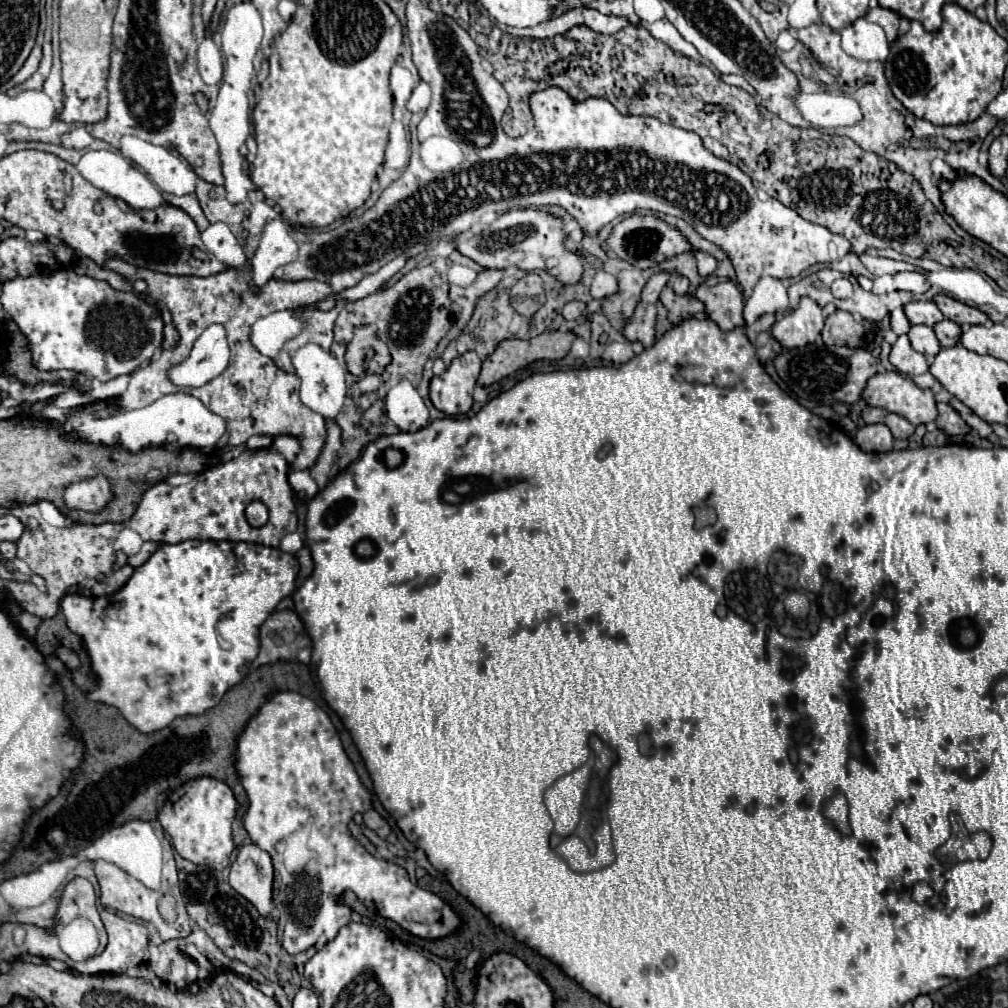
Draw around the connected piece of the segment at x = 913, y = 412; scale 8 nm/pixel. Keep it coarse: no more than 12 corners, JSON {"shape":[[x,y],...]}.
{"shape":[[882,372],[868,380],[864,400],[908,418],[938,418],[934,392],[910,376]]}

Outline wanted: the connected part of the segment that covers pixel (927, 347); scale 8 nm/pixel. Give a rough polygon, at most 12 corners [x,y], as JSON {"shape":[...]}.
{"shape":[[924,324],[910,328],[912,348],[934,360],[940,342]]}

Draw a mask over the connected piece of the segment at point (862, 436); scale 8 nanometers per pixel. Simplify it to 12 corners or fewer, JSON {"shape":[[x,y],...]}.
{"shape":[[866,424],[856,434],[864,452],[892,450],[886,424]]}

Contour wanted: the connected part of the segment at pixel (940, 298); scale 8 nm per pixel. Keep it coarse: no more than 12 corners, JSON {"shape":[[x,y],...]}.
{"shape":[[946,294],[934,302],[948,320],[960,326],[988,322],[978,308],[958,302]]}

